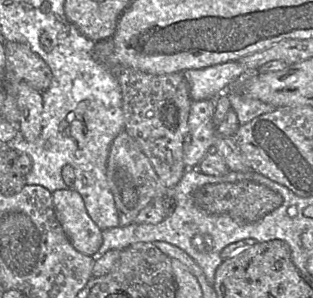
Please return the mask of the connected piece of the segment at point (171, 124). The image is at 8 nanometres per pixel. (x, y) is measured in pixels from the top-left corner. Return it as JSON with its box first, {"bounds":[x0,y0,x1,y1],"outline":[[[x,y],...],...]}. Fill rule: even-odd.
{"bounds":[93,38,193,189],"outline":[[[107,38],[96,42],[93,54],[118,80],[121,86],[124,125],[149,159],[163,185],[172,189],[186,171],[184,139],[193,100],[183,72],[153,75],[116,62],[114,42]]]}

